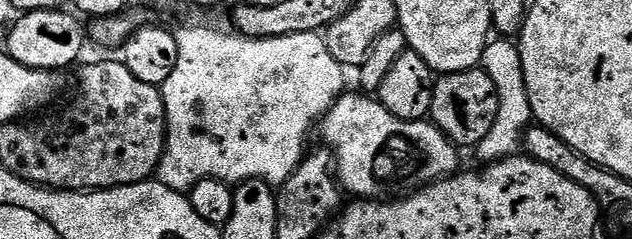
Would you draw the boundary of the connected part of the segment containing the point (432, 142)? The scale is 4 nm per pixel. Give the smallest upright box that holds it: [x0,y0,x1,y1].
[321,92,459,199]

